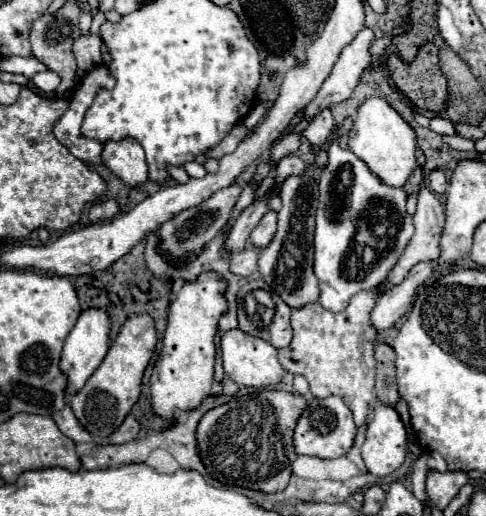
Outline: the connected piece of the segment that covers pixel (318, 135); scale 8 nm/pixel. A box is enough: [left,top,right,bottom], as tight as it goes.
[304,109,336,147]

